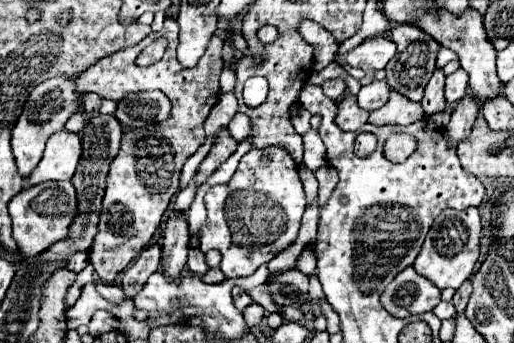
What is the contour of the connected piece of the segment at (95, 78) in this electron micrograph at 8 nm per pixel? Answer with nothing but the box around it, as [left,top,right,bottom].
[82,19,224,283]

